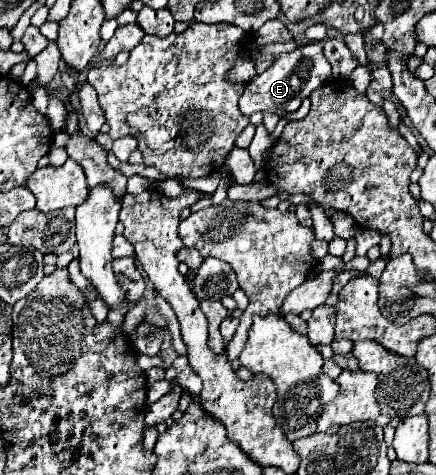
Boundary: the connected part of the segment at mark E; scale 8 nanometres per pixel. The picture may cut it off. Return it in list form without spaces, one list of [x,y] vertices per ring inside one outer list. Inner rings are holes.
[[[319,42],[307,44],[289,54],[279,54],[275,64],[267,72],[255,76],[249,82],[249,86],[245,88],[245,92],[239,100],[239,108],[247,116],[251,116],[253,112],[259,112],[259,110],[271,112],[277,116],[295,112],[301,106],[303,98],[307,98],[315,88],[323,86],[329,78],[331,78],[331,64],[323,56],[323,46]]]

